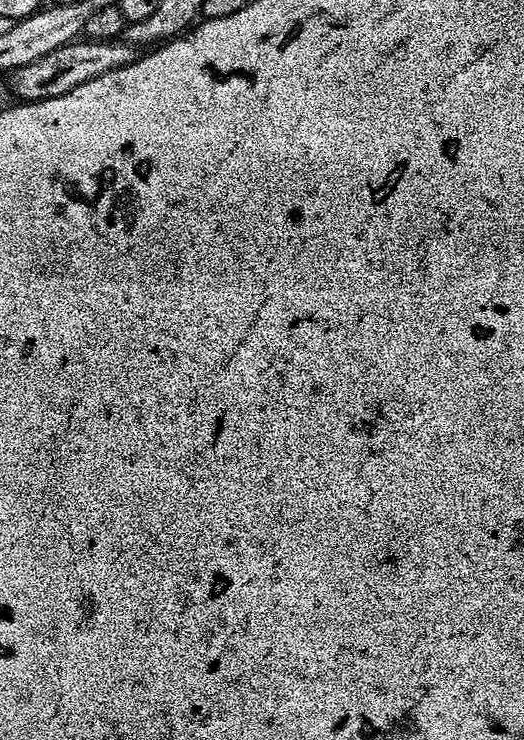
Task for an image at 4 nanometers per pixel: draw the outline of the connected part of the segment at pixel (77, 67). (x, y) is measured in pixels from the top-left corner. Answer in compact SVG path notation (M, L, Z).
M77 38L58 50L52 50L50 54L44 54L37 61L30 62L26 66L18 66L13 72L7 73L6 87L20 102L58 98L74 90L74 86L82 86L82 82L90 82L102 74L110 74L110 70L130 66L137 59L137 45L129 44L122 38L113 40Z

